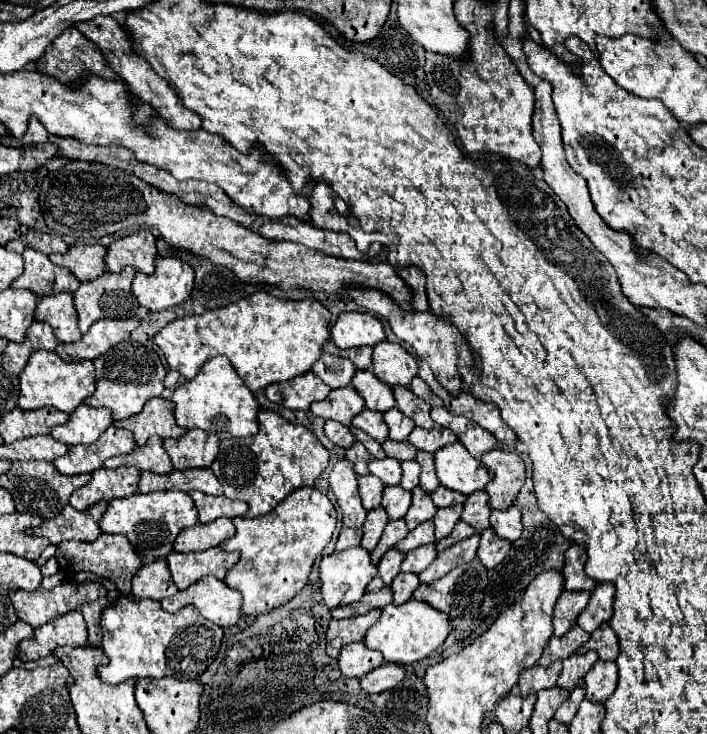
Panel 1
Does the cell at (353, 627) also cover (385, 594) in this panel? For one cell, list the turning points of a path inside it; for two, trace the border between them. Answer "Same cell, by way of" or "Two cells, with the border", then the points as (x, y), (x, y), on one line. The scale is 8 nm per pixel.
Two cells, with the border (332, 619), (344, 620), (347, 618), (354, 618), (355, 616), (367, 614), (367, 612), (370, 612), (375, 608), (382, 609)

